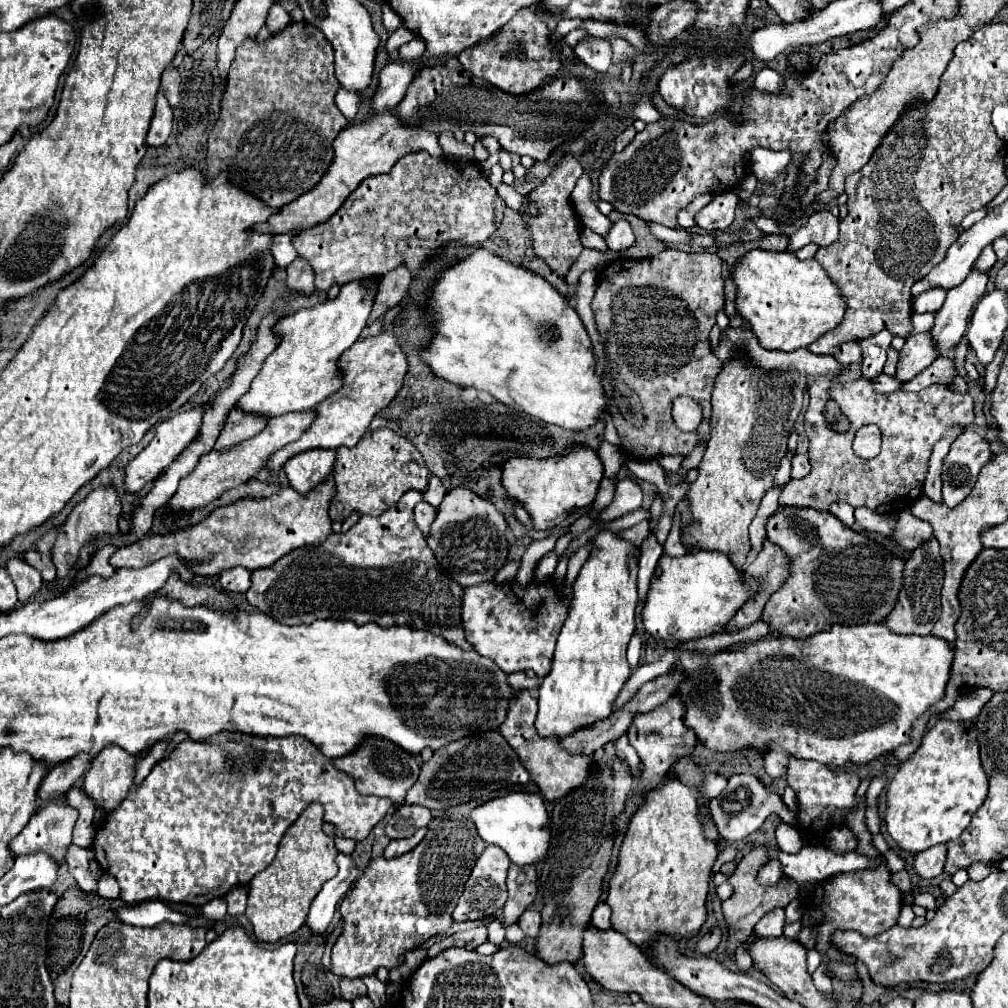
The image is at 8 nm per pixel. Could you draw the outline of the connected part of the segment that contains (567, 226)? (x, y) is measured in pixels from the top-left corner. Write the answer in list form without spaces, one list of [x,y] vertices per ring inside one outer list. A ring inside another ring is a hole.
[[[566,155],[558,163],[558,167],[554,167],[552,175],[536,191],[532,191],[528,195],[540,207],[540,215],[538,217],[522,215],[530,225],[536,255],[540,255],[550,265],[550,269],[554,269],[560,277],[564,277],[568,273],[570,265],[576,261],[576,257],[584,249],[580,243],[580,221],[578,221],[578,215],[570,203],[570,193],[572,193],[580,175],[582,175],[582,167],[580,167],[578,159],[572,155]]]

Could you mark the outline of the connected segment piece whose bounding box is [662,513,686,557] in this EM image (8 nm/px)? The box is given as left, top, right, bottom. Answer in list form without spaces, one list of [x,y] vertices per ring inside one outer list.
[[[678,513],[674,515],[674,525],[672,525],[672,531],[666,539],[666,543],[662,545],[662,555],[672,555],[672,557],[678,557],[682,555],[680,551],[686,551],[684,545],[680,543],[680,529],[678,529]]]

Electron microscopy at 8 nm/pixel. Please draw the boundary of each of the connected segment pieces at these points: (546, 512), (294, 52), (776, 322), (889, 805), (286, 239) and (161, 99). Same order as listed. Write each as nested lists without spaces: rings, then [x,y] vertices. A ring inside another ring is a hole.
[[[572,449],[562,457],[552,459],[526,459],[526,457],[512,457],[502,467],[502,485],[506,491],[516,497],[528,511],[534,529],[550,531],[560,527],[560,523],[576,509],[590,507],[596,499],[598,485],[604,477],[604,467],[600,457],[588,449]]]
[[[298,21],[298,23],[290,23],[286,29],[274,33],[272,37],[268,37],[266,43],[258,43],[256,39],[248,39],[248,43],[242,43],[238,49],[236,49],[236,59],[232,61],[232,67],[228,69],[228,85],[226,85],[226,91],[224,91],[224,97],[222,97],[222,103],[220,103],[220,115],[218,115],[218,121],[214,125],[214,129],[210,131],[210,137],[208,137],[208,157],[206,157],[206,177],[208,179],[214,179],[214,175],[220,175],[220,173],[228,173],[230,181],[238,187],[242,187],[244,191],[260,197],[262,201],[266,201],[270,207],[284,207],[288,203],[292,203],[294,199],[298,199],[302,193],[310,191],[312,187],[316,187],[316,183],[320,183],[320,179],[324,177],[324,173],[328,171],[332,159],[334,159],[334,139],[336,135],[346,127],[346,117],[338,111],[336,103],[334,103],[334,97],[336,97],[336,91],[338,91],[340,83],[334,75],[334,51],[332,51],[332,45],[328,43],[328,39],[322,35],[322,31],[316,31],[316,27],[312,27],[310,23],[304,23],[304,21]]]
[[[754,249],[736,263],[732,279],[738,287],[736,307],[764,349],[796,351],[796,349],[808,347],[818,337],[834,329],[842,321],[846,311],[844,295],[832,283],[832,279],[826,275],[826,271],[820,267],[816,259],[800,261],[794,253],[772,253],[772,251]]]
[[[938,719],[920,747],[894,773],[886,791],[884,823],[898,847],[916,855],[956,839],[984,803],[986,793],[988,779],[982,771],[974,723]]]
[[[288,231],[284,235],[276,235],[274,239],[274,247],[272,247],[272,255],[278,263],[278,267],[288,267],[296,257],[296,249],[292,247],[292,237],[296,237],[300,231]]]
[[[160,91],[156,95],[156,107],[154,107],[154,117],[152,117],[152,123],[150,123],[150,131],[146,135],[146,145],[150,145],[150,147],[164,145],[170,131],[172,131],[172,109],[168,107],[168,101]]]

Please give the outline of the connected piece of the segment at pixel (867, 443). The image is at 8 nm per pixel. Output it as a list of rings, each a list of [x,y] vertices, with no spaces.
[[[874,424],[864,425],[855,434],[853,450],[863,459],[871,459],[880,453],[881,442],[880,429]]]

